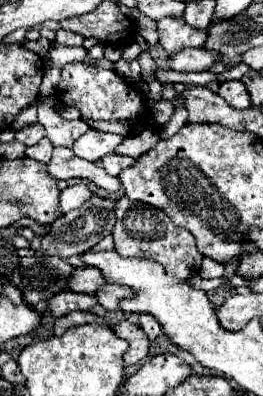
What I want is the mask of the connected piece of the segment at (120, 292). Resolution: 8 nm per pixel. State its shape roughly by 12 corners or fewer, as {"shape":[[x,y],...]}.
{"shape":[[106,284],[96,292],[98,304],[118,310],[124,298],[132,298],[128,286]]}

